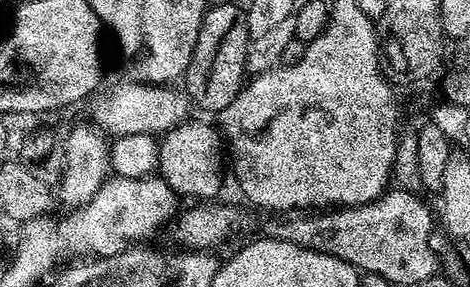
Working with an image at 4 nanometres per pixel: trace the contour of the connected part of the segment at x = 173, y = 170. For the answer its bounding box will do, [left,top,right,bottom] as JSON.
[158,119,224,199]

